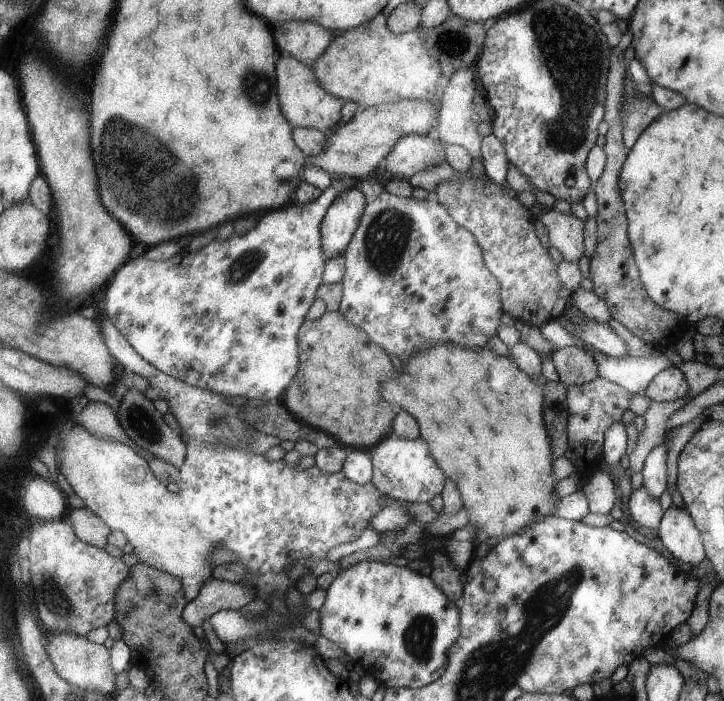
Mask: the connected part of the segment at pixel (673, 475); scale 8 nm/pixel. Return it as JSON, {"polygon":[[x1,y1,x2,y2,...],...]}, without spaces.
{"polygon":[[701,414,698,418,694,418,692,422,688,422,688,424,682,424,682,426,676,426,676,428,670,429,671,431,665,437,664,445,666,446,667,455,667,492,671,496,677,488,680,452,692,439,692,436,701,430,701,427,705,424,707,418,708,417]]}

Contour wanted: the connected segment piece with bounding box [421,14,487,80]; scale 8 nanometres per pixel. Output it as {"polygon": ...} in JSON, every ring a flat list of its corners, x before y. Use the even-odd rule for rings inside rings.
{"polygon":[[451,14,438,27,422,27,421,38,425,41,429,56,441,65,441,76,449,80,460,68,472,66,481,56,487,36,482,22,468,20]]}

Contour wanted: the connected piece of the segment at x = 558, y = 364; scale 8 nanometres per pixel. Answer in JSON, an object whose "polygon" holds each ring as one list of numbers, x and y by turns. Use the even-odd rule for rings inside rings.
{"polygon":[[577,345,558,349,553,352,551,360,560,382,566,387,599,379,596,360,584,348]]}

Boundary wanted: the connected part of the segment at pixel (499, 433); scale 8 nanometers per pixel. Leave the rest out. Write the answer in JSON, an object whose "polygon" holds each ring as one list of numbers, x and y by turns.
{"polygon":[[442,344,438,348,430,348,430,352,426,354,422,352,422,356,414,356,410,364,418,364,416,370,420,372,420,376,416,376,414,380,410,378,406,386,404,382,400,384,400,380,390,382,386,384,386,388,382,388,382,392,386,392,386,400,390,400,390,404,402,404,402,408,406,408,410,416,414,416,414,420,420,424,422,440,430,444,430,452,434,452,434,460,438,460,438,468,442,468,442,473,446,472,446,479,456,480,469,524,476,529,475,544,487,543,489,538,500,542,521,534,527,527,545,517,555,515,560,500,554,496,554,458,543,416,546,380,530,379,514,360,496,356,488,348,484,348,482,352,474,352,470,348,464,350,458,346]]}

